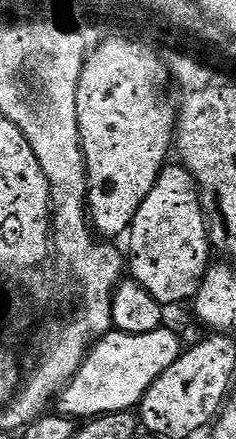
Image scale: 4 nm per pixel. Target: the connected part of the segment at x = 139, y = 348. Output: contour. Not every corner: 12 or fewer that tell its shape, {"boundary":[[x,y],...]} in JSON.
{"boundary":[[165,325],[115,329],[92,346],[59,414],[139,408],[182,354]]}

